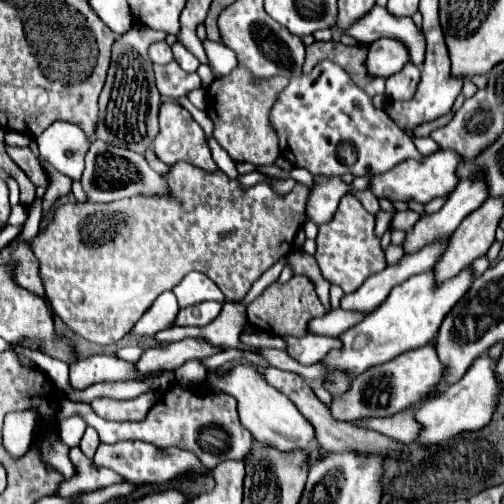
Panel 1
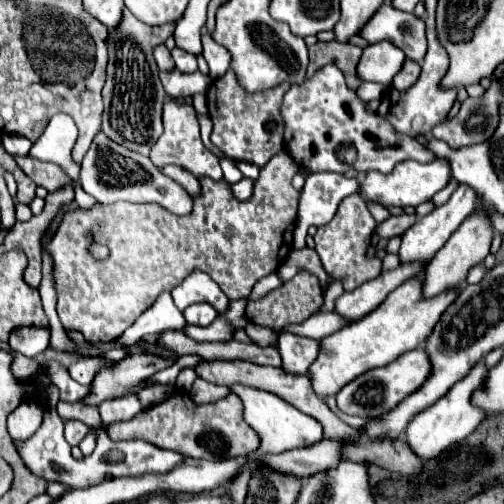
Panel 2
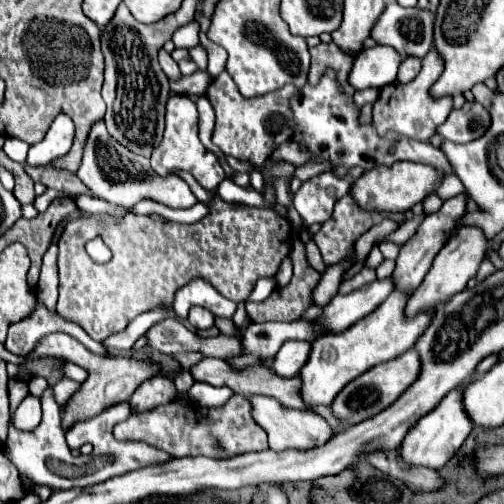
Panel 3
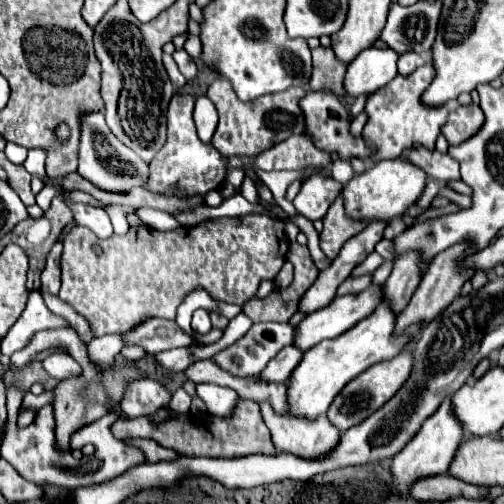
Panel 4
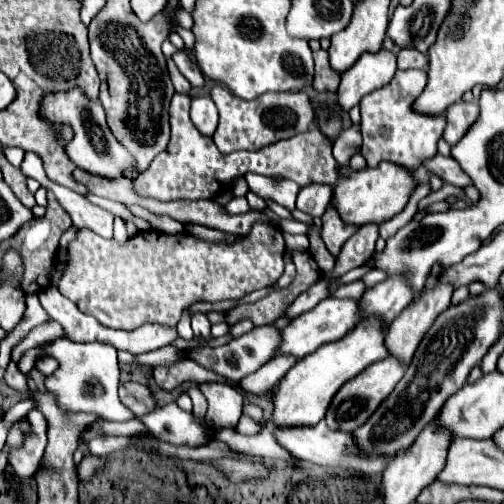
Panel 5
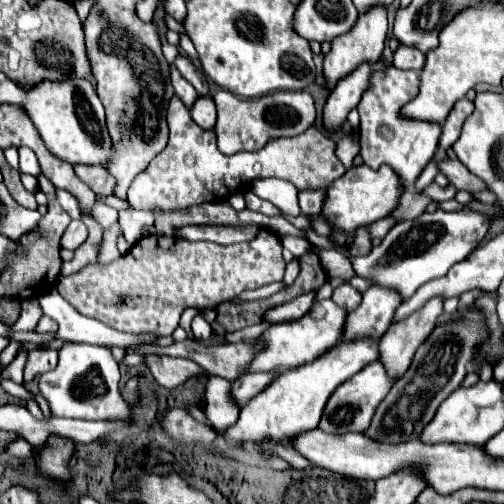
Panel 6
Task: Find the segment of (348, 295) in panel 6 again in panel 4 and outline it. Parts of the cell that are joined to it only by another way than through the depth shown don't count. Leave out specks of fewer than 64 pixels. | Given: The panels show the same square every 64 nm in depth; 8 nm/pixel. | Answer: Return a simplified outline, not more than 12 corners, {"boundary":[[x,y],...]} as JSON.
{"boundary":[[372,274],[350,276],[340,284],[338,296],[362,292]]}

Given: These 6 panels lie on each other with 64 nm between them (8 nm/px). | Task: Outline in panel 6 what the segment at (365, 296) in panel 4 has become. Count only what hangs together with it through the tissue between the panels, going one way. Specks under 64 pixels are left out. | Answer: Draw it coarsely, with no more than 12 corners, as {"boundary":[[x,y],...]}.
{"boundary":[[318,300],[302,318],[274,324],[248,372],[312,362],[344,332],[348,312]]}

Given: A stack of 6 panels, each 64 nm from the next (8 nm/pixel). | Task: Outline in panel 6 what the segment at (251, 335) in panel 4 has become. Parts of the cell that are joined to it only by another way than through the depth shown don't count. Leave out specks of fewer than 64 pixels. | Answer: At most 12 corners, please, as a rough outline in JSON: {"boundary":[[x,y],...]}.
{"boundary":[[184,340],[156,352],[194,360],[232,382],[252,360],[250,342],[204,346]]}

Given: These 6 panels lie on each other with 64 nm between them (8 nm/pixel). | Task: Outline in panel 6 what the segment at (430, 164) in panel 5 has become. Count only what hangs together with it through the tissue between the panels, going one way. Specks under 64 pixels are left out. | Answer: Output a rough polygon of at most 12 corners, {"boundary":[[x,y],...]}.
{"boundary":[[438,160],[438,170],[458,190],[478,192],[486,184],[460,160]]}

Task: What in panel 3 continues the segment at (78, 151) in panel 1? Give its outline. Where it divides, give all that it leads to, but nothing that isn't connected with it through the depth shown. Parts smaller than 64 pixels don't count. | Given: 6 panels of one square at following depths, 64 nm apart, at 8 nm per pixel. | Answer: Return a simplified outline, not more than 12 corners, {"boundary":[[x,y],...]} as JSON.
{"boundary":[[66,114],[54,118],[44,140],[30,146],[28,164],[64,158],[74,140]]}

